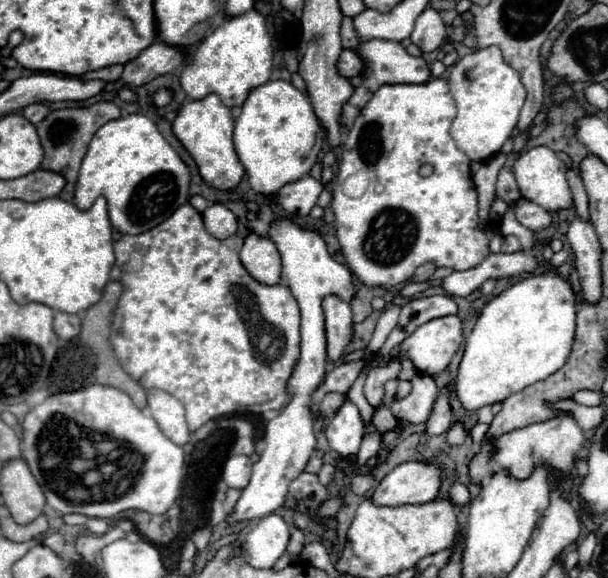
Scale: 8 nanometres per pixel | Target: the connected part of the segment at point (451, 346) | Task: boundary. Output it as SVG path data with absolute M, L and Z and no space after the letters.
M447 315L431 319L425 325L421 325L399 347L391 351L391 357L399 359L403 349L413 361L417 371L435 377L447 369L461 341L463 341L461 319L457 315Z

